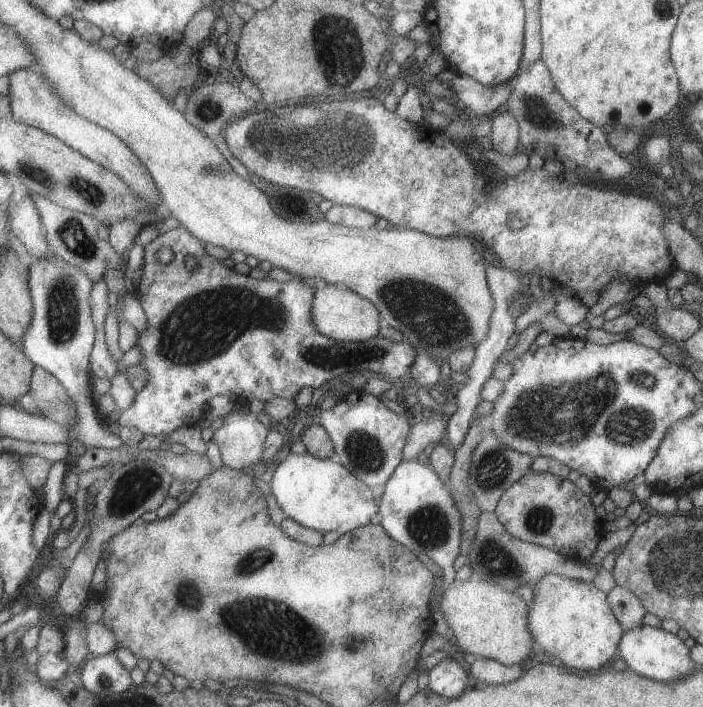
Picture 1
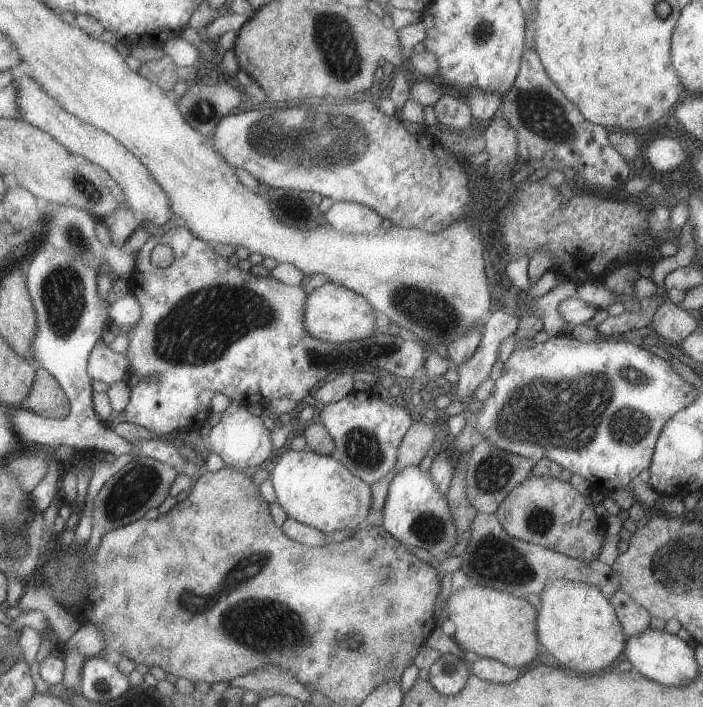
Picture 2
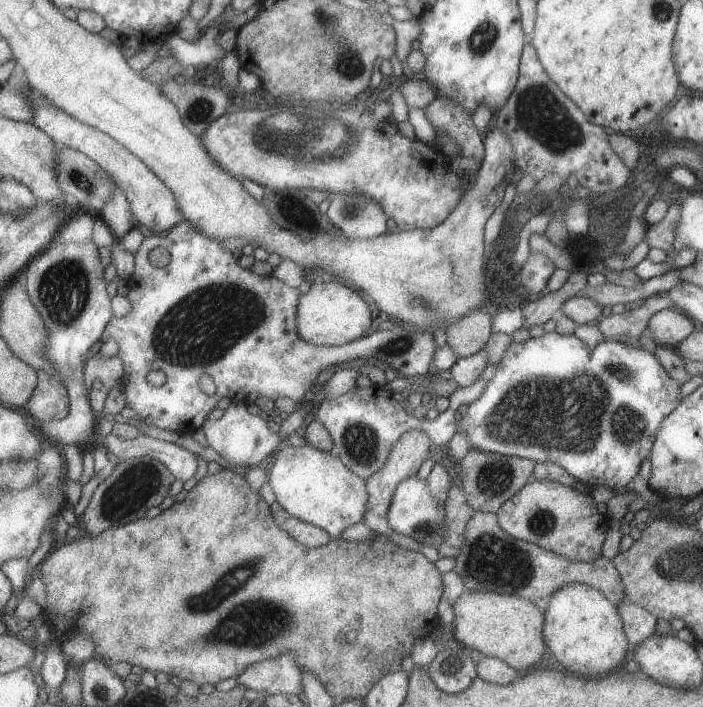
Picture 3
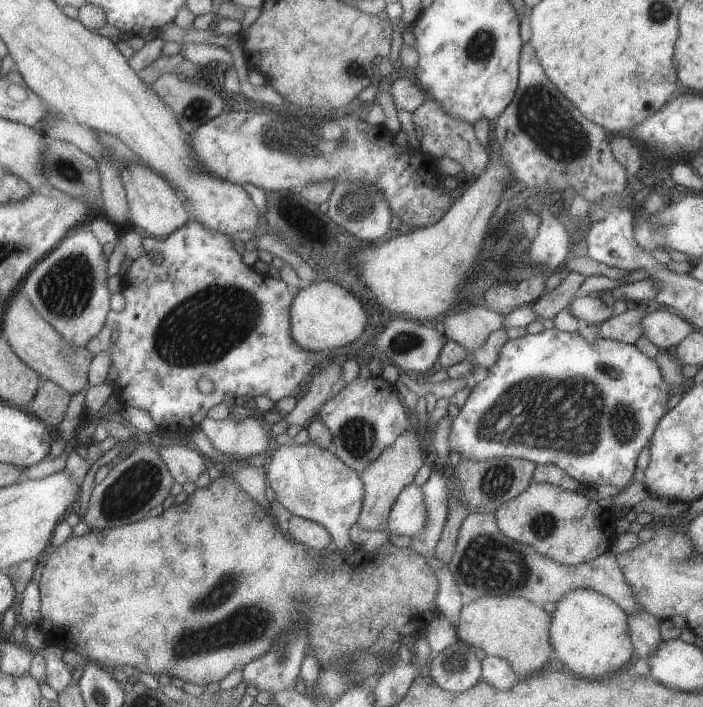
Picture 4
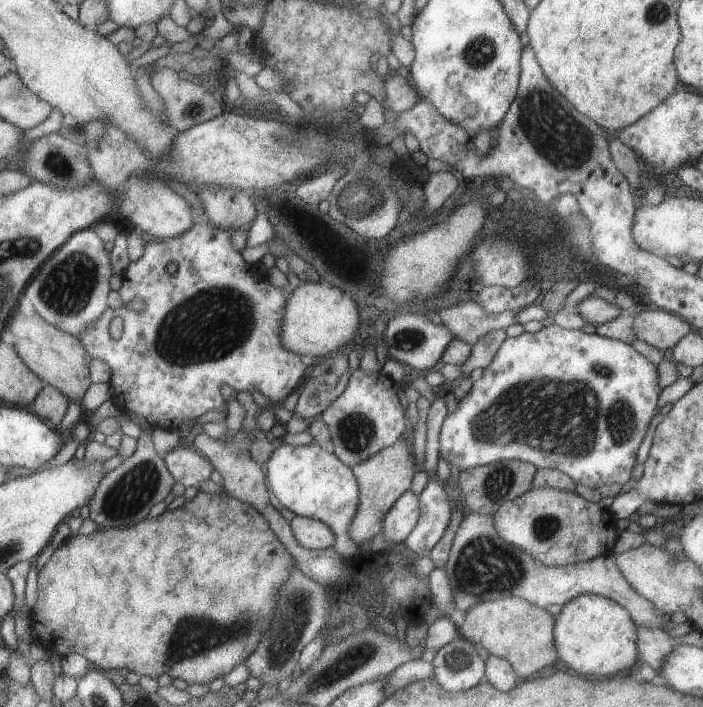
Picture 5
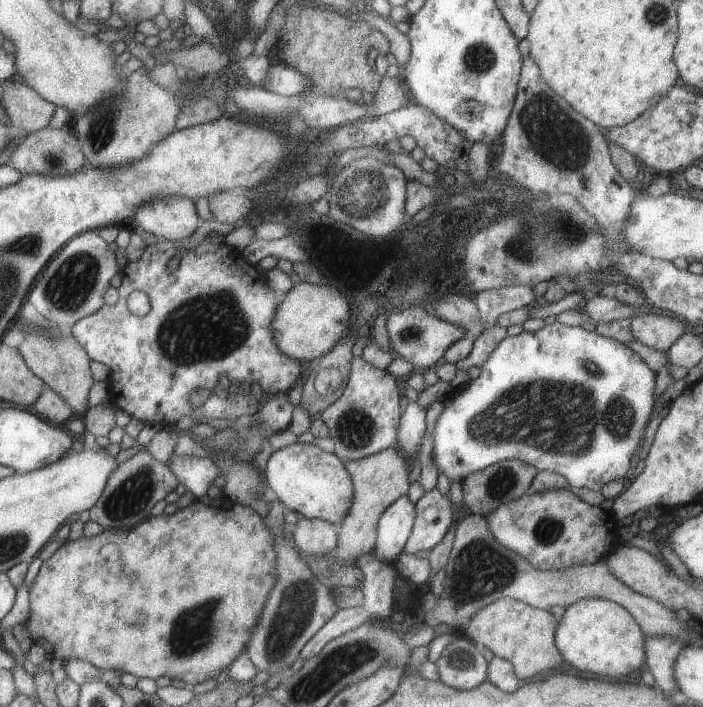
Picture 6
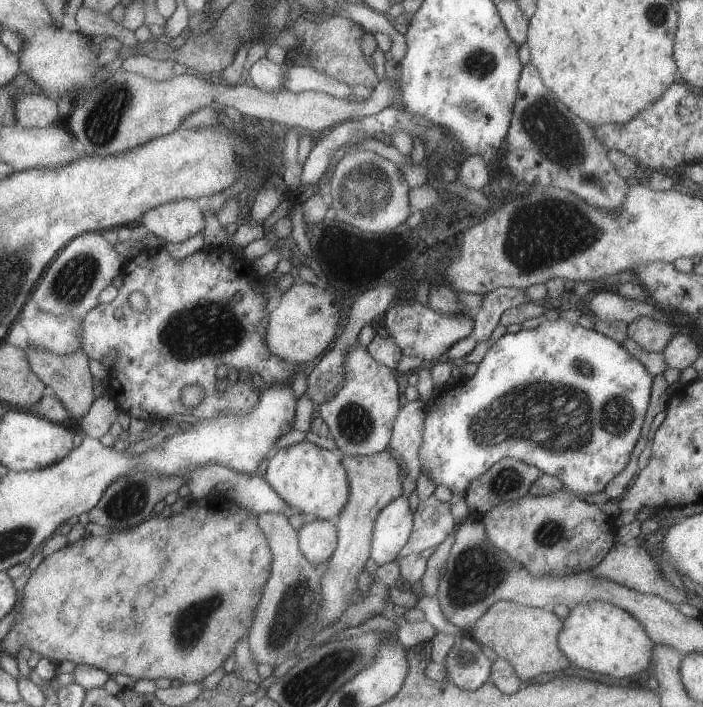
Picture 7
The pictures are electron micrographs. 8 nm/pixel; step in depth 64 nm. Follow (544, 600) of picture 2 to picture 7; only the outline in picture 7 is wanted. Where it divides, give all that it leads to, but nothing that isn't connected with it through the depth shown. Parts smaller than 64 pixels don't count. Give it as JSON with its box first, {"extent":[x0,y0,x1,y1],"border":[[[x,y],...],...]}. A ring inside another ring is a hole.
{"extent":[557,601,653,679],"border":[[[589,601],[576,604],[569,610],[558,632],[557,644],[565,658],[581,670],[629,679],[647,668],[653,643],[637,619],[626,610],[608,602]]]}

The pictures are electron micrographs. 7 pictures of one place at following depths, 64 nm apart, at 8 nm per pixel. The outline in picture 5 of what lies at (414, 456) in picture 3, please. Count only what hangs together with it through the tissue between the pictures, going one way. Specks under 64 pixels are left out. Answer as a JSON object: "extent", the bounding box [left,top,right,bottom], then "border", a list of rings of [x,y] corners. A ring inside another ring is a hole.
{"extent":[349,436,417,546],"border":[[[403,436],[391,446],[381,449],[367,460],[350,469],[358,484],[358,503],[355,516],[349,525],[349,536],[358,546],[382,530],[382,522],[387,511],[403,492],[410,488],[417,466],[411,453],[411,439]]]}

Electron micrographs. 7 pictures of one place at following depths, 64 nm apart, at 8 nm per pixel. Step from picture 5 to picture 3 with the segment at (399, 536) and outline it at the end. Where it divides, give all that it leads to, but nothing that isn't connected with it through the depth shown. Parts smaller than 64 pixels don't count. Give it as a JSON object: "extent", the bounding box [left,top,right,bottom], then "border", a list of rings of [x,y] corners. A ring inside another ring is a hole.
{"extent":[386,474,445,549],"border":[[[412,474],[402,478],[395,486],[386,512],[386,521],[389,528],[401,536],[409,536],[415,542],[426,543],[436,549],[445,538],[445,511],[444,504],[433,498],[428,489],[426,479]]]}

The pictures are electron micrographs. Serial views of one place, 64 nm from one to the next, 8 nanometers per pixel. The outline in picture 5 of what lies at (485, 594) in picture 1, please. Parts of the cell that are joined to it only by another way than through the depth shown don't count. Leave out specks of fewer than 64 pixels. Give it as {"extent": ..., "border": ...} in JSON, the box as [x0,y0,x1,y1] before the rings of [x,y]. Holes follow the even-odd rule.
{"extent":[457,597,557,680],"border":[[[505,597],[477,602],[457,618],[457,634],[465,640],[483,647],[490,655],[504,658],[513,667],[519,680],[549,666],[557,660],[553,644],[554,618],[546,609],[519,597]]]}

